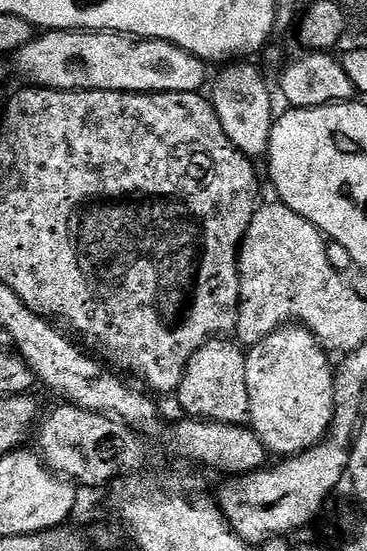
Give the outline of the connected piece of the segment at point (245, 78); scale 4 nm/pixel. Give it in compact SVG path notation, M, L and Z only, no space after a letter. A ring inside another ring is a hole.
M237 61L227 64L215 83L213 80L210 98L224 129L224 135L232 139L232 143L245 157L262 159L270 149L274 110L272 111L272 95L268 83L254 63Z

